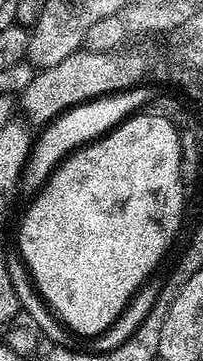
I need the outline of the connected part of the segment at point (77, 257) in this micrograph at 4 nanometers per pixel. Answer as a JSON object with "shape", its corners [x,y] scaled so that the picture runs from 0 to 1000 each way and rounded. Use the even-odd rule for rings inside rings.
{"shape":[[[803,319],[783,327],[665,327],[665,338],[626,338],[626,349],[571,349],[532,360],[498,382],[384,413],[365,427],[330,429],[296,449],[291,463],[251,479],[251,496],[227,515],[148,551],[153,573],[113,593],[113,618],[94,626],[94,693],[148,756],[158,784],[192,806],[217,839],[261,861],[266,878],[315,906],[330,903],[369,925],[394,925],[414,942],[453,939],[473,925],[542,909],[586,873],[650,834],[690,795],[768,756],[783,723],[823,704],[862,645],[882,637],[882,612],[901,604],[901,524],[911,507],[892,488],[892,360],[857,338],[803,338]]]}

